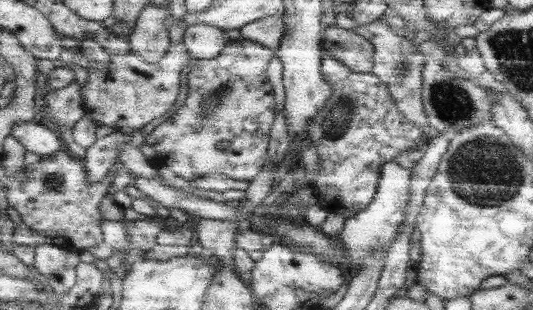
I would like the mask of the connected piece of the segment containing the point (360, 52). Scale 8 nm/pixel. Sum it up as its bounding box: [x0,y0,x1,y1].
[324,24,373,73]

